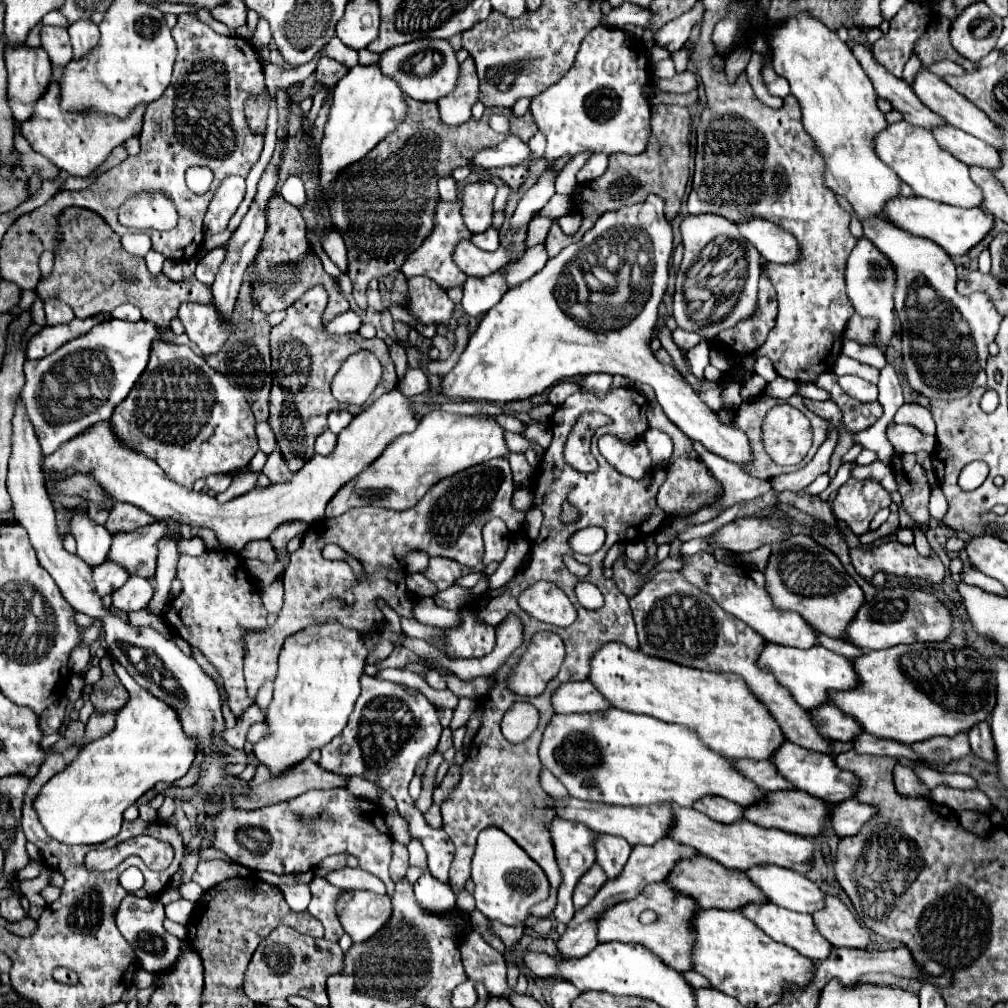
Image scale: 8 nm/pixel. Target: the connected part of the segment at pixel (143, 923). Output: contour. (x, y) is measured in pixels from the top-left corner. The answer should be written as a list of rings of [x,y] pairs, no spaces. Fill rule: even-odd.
[[[129,894],[121,902],[119,912],[117,912],[117,928],[119,928],[119,932],[123,934],[123,938],[135,950],[135,954],[137,954],[137,958],[141,962],[141,968],[151,972],[151,974],[157,974],[157,972],[169,968],[179,958],[179,950],[181,950],[181,940],[177,936],[167,934],[167,930],[163,928],[163,920],[165,920],[163,904],[161,904],[161,900],[157,896],[153,896],[153,898],[137,898],[137,896]]]

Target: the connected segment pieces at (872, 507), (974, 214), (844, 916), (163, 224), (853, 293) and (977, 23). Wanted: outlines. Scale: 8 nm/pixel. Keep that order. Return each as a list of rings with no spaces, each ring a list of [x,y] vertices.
[[[850,478],[839,488],[832,503],[832,510],[843,520],[853,534],[861,536],[869,530],[871,518],[891,504],[889,492],[873,480],[857,481]]]
[[[899,196],[899,198],[891,200],[891,204],[887,204],[887,208],[885,208],[885,216],[895,226],[899,226],[915,236],[933,240],[949,256],[967,254],[973,246],[977,246],[993,230],[993,224],[995,224],[995,218],[981,208],[955,208],[955,206],[939,204],[939,202],[921,198],[921,196],[913,196],[913,198]]]
[[[827,896],[827,904],[823,912],[813,914],[819,932],[835,946],[835,948],[859,948],[865,950],[871,942],[871,932],[847,910],[847,906],[835,898]]]
[[[163,190],[139,192],[119,208],[119,222],[129,228],[171,230],[177,226],[177,210]]]
[[[861,238],[849,256],[845,280],[847,280],[847,294],[855,310],[861,316],[879,318],[877,340],[883,344],[883,350],[885,350],[889,346],[889,340],[893,338],[893,318],[895,318],[895,312],[893,312],[895,270],[891,268],[891,262],[883,254],[879,254],[879,250],[867,238]]]
[[[985,2],[973,4],[965,8],[951,26],[951,44],[953,48],[969,58],[971,62],[979,62],[987,56],[1001,34],[1001,18],[995,16]]]

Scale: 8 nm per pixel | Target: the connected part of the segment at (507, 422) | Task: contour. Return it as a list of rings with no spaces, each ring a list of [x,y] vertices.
[[[503,414],[503,416],[497,416],[495,418],[505,430],[511,430],[511,432],[517,432],[517,434],[523,434],[525,432],[525,424],[515,416],[515,414]]]

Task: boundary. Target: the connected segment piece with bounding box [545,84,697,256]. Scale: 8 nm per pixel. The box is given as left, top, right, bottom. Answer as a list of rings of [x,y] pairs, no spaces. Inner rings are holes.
[[[655,84],[649,86],[649,102],[655,106],[651,110],[651,138],[647,150],[639,156],[627,156],[627,154],[609,156],[607,172],[599,180],[593,180],[579,188],[579,196],[575,196],[573,204],[579,208],[583,216],[583,224],[577,234],[567,236],[561,232],[559,224],[553,222],[545,240],[549,256],[555,256],[565,246],[579,242],[583,234],[589,228],[593,228],[597,218],[603,216],[605,212],[617,210],[627,204],[643,202],[649,194],[657,194],[665,200],[667,220],[673,220],[677,216],[689,180],[689,112],[687,108],[681,106],[691,106],[695,100],[697,100],[697,90],[685,94],[669,94],[669,92],[659,92]],[[667,104],[677,104],[677,106],[667,106]]]

